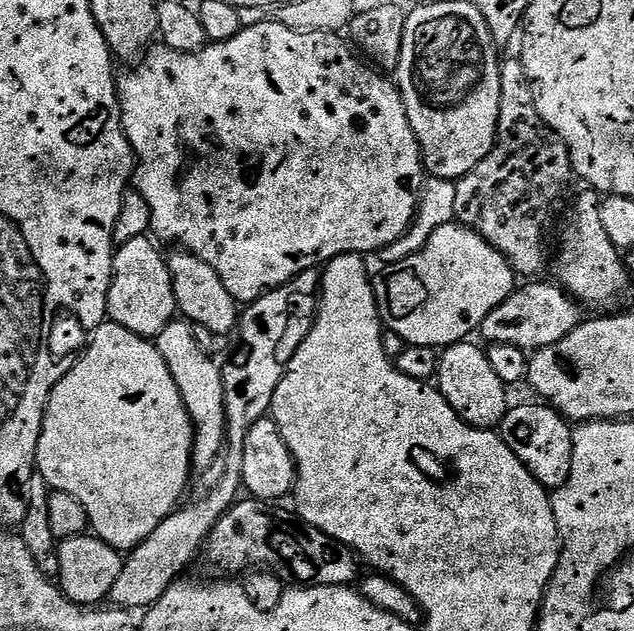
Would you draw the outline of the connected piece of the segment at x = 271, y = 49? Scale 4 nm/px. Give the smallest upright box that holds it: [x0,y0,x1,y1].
[118,18,425,305]

